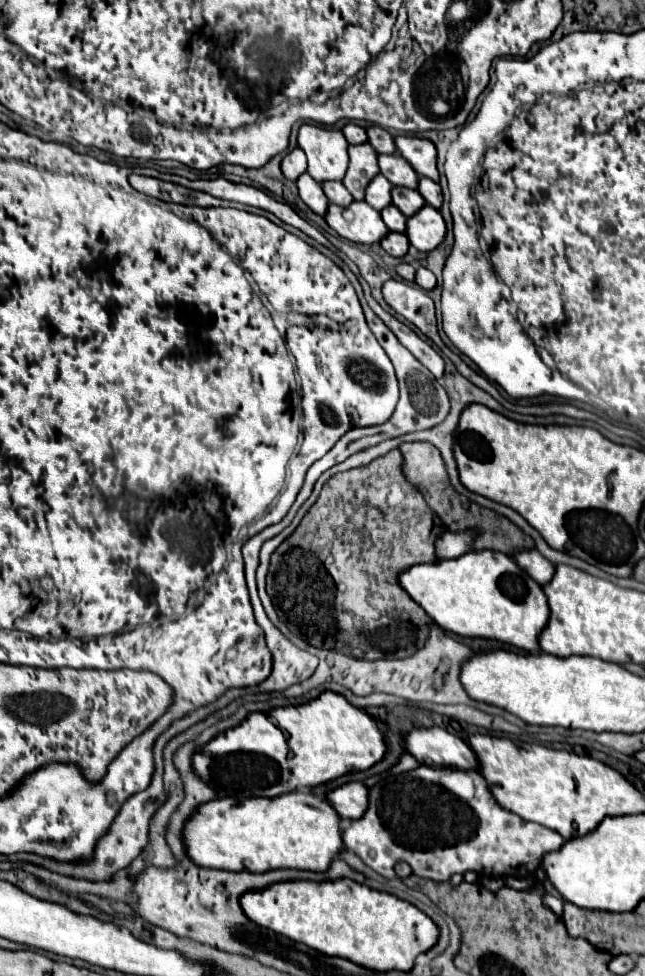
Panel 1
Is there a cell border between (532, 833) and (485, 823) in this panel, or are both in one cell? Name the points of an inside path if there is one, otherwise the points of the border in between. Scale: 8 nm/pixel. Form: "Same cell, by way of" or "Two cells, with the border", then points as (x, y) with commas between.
Same cell, by way of (507, 834)

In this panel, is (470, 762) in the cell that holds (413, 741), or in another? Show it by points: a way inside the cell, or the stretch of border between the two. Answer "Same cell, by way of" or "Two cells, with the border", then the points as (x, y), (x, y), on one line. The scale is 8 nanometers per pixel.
Same cell, by way of (422, 739), (460, 760)

